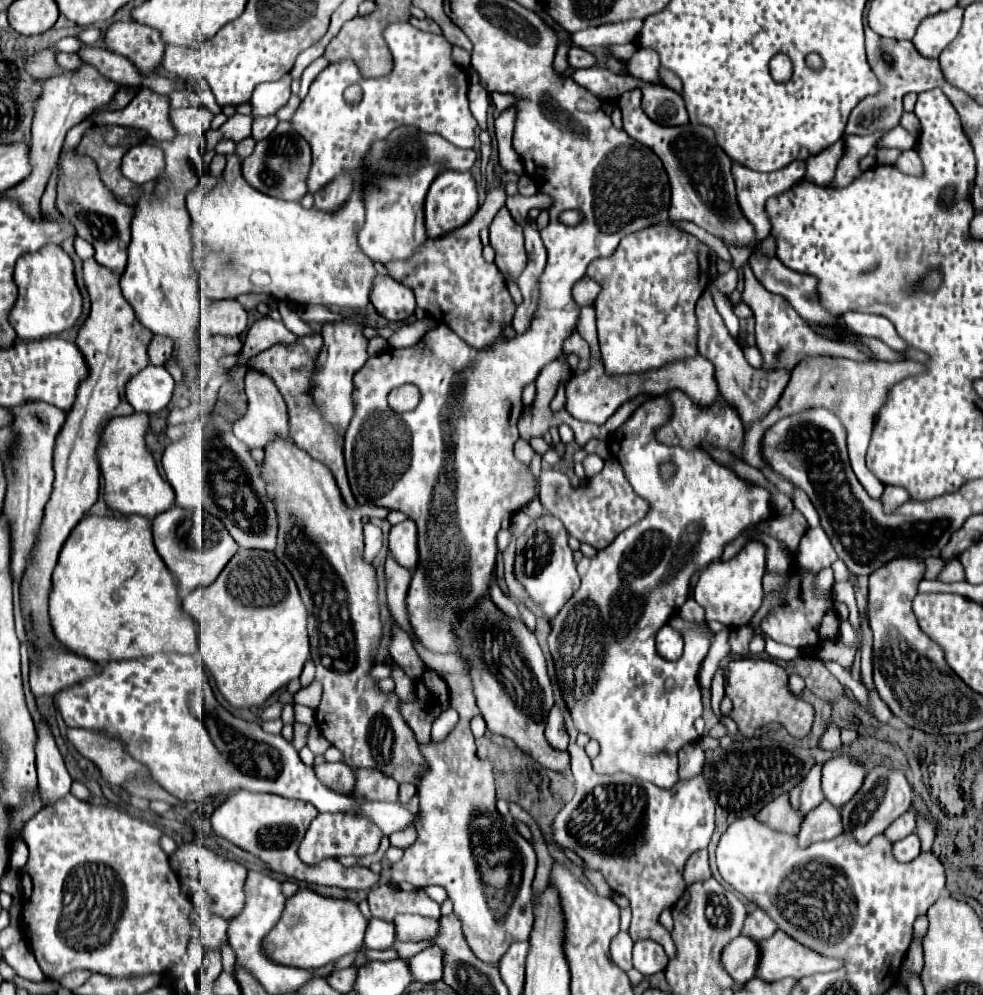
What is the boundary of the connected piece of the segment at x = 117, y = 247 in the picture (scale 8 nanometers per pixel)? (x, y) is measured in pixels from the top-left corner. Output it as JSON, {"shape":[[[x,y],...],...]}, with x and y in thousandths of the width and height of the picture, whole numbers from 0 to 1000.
{"shape":[[[71,152],[63,158],[57,208],[65,218],[69,218],[77,226],[79,236],[96,246],[98,264],[116,272],[118,276],[124,276],[128,270],[128,264],[130,264],[132,224],[136,218],[136,208],[114,202],[114,196],[106,190],[102,178],[98,174],[98,166],[94,166],[94,162],[90,162],[90,158],[79,158],[75,152]]]}

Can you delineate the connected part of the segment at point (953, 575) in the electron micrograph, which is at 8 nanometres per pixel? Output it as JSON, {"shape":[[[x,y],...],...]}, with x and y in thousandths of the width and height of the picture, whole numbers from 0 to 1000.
{"shape":[[[964,562],[960,572],[954,578],[954,584],[958,586],[973,586],[973,584],[981,584],[981,572],[977,568],[975,562]]]}

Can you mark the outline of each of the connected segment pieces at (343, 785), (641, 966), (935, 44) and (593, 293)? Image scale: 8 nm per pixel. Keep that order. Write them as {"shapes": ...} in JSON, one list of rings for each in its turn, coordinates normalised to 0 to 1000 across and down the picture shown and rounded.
{"shapes":[[[[326,767],[319,769],[321,773],[321,781],[326,781],[326,785],[330,789],[334,789],[338,795],[344,797],[360,797],[360,789],[362,789],[362,779],[360,775],[350,769],[350,767]]],[[[647,946],[643,964],[645,974],[649,974],[653,980],[665,980],[669,976],[675,976],[680,970],[680,962],[673,950],[667,950],[667,946]]],[[[975,5],[960,13],[942,17],[936,23],[932,37],[928,39],[934,53],[940,57],[954,57],[973,39],[979,27],[979,17],[981,17],[981,9]]],[[[594,278],[594,282],[588,282],[584,290],[584,298],[590,307],[602,307],[608,294],[610,294],[610,286],[606,286],[606,282],[600,278]]]]}

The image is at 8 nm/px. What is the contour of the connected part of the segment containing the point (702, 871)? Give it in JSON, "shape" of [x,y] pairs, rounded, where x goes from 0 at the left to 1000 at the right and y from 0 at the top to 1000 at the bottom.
{"shape":[[[714,853],[700,863],[700,869],[698,869],[698,873],[696,873],[696,881],[698,881],[700,889],[704,889],[706,885],[716,885],[716,883],[723,881],[724,877],[720,862],[720,854]]]}

